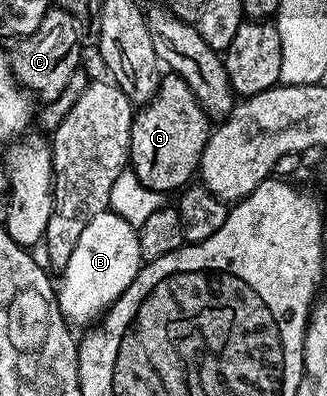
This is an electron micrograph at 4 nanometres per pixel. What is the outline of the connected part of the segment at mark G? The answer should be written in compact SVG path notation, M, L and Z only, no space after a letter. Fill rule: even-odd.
M170 72L164 73L160 77L159 87L155 95L148 102L142 103L134 111L131 119L129 169L137 176L137 180L141 180L141 184L145 184L145 188L160 192L182 191L196 177L208 133L209 119L207 113L201 108L197 96L193 96L189 84L185 80L181 80L181 76Z

